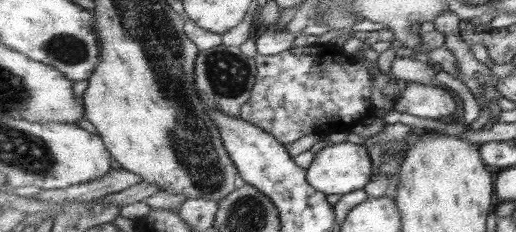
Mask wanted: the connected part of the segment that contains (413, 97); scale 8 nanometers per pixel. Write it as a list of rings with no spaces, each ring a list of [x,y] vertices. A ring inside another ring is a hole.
[[[406,82],[393,108],[435,120],[455,114],[459,110],[459,98],[445,87]]]

